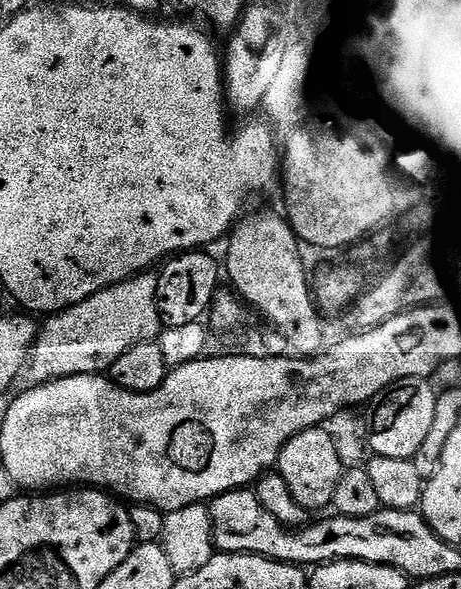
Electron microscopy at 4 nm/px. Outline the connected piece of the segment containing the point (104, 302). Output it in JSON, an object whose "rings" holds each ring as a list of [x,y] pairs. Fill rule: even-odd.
{"rings":[[[145,271],[85,298],[85,302],[77,302],[64,312],[48,315],[44,319],[47,321],[38,329],[31,355],[27,357],[25,376],[31,379],[30,383],[48,384],[50,380],[66,376],[106,373],[121,354],[138,344],[148,343],[157,329],[154,289],[155,276]]]}

